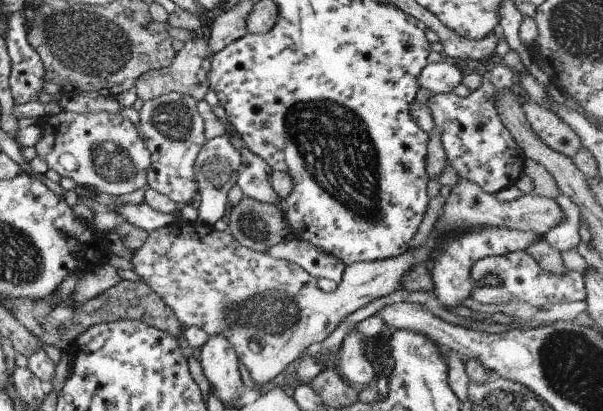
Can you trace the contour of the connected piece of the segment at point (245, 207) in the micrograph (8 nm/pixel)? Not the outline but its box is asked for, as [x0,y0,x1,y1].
[227,196,292,252]

